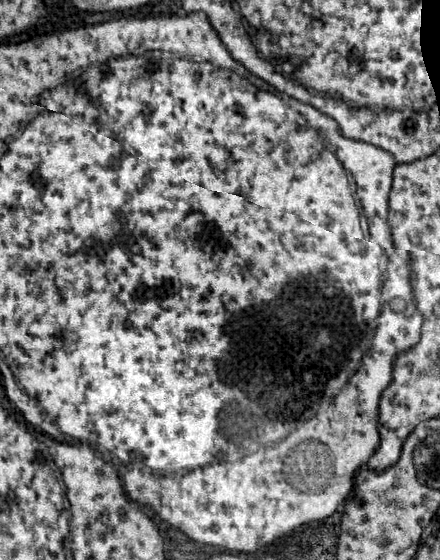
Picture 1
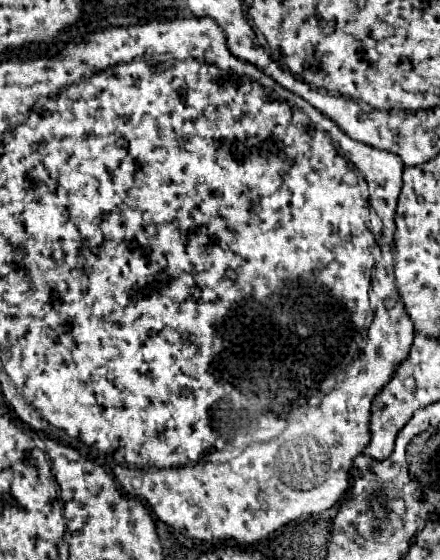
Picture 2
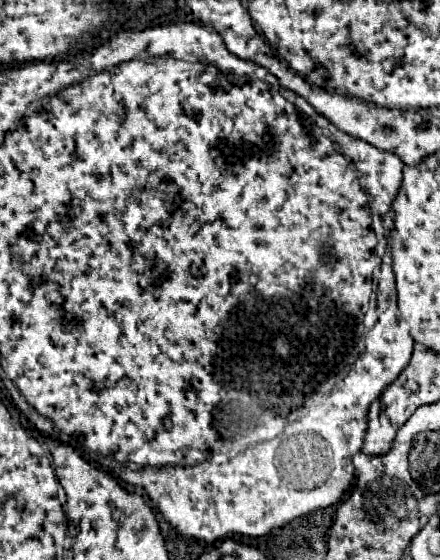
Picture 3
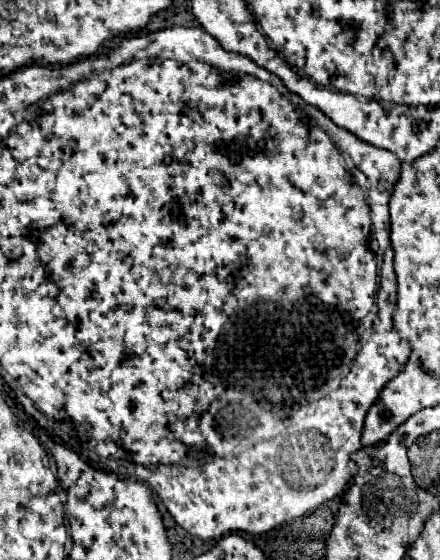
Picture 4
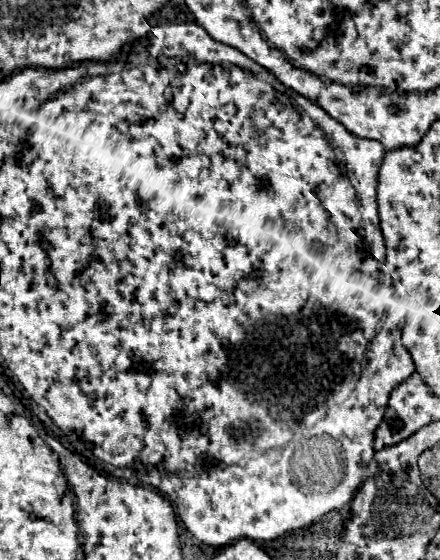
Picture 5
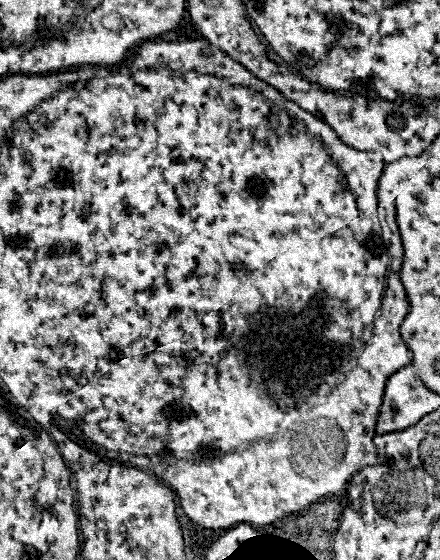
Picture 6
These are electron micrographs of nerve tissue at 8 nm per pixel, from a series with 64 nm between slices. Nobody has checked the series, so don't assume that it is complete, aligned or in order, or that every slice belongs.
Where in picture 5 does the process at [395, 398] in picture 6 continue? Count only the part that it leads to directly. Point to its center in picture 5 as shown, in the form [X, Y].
[411, 406]

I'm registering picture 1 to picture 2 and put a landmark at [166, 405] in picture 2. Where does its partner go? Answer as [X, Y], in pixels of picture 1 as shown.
[174, 408]

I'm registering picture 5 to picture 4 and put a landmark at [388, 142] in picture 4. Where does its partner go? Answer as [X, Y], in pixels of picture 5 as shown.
[378, 134]

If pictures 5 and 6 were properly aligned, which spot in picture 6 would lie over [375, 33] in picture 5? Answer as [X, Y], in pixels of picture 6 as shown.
[376, 47]

